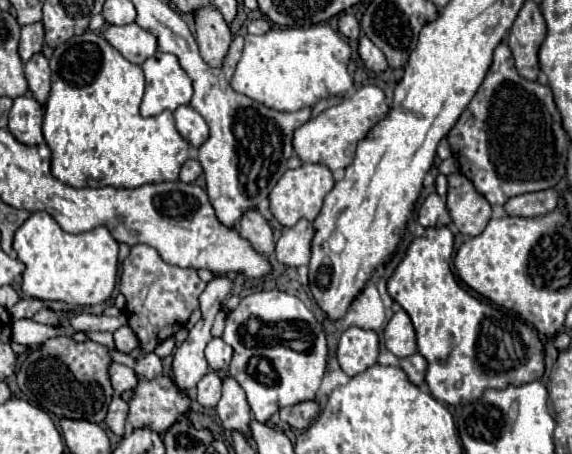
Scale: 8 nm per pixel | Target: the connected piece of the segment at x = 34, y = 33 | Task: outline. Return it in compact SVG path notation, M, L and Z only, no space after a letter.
M37 21L33 25L23 25L21 27L21 41L19 41L19 55L23 61L29 61L31 55L39 53L43 47L43 23Z

